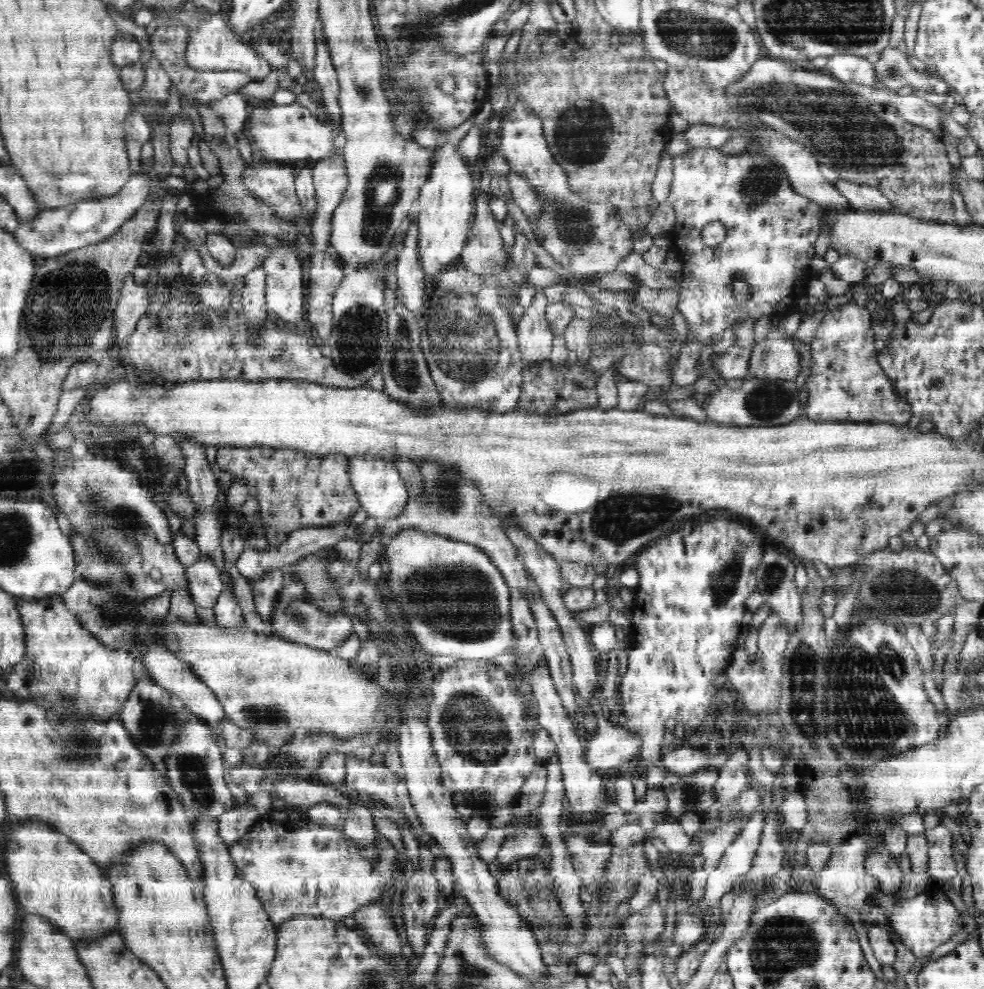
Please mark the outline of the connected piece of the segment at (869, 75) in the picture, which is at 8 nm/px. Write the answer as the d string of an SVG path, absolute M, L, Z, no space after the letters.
M830 55L823 72L844 83L855 82L873 87L877 83L873 64L856 55Z

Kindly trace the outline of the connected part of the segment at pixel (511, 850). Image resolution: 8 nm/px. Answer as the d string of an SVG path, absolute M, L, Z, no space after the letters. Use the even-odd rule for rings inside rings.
M532 825L532 828L525 828L521 831L514 836L508 836L508 840L502 842L502 846L498 850L496 860L504 869L521 857L544 854L545 839L540 828Z

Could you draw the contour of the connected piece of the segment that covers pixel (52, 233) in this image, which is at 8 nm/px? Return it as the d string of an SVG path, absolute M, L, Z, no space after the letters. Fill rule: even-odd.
M142 165L142 170L132 174L120 188L118 194L108 196L108 198L78 200L74 204L66 204L66 206L54 210L40 210L33 221L20 223L13 234L18 239L20 246L26 247L34 256L45 258L57 257L91 244L98 244L112 236L149 199L148 194L150 194L152 185L150 185L148 175L152 179L156 178L153 172L148 172Z

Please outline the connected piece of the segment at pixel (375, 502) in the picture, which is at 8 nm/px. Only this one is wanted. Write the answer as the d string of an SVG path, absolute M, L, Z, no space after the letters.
M353 453L347 458L347 472L349 480L352 481L352 489L356 491L360 506L367 512L368 517L379 521L392 520L408 502L409 494L394 464L388 462L382 455L372 453Z

